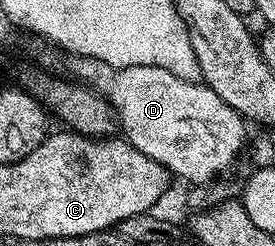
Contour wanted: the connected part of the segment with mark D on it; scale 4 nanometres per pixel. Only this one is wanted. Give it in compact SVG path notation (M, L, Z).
M71 55L69 60L69 75L79 85L85 85L109 101L124 139L136 146L136 150L140 150L142 154L148 154L153 160L165 165L177 179L185 180L191 185L208 184L221 177L221 172L228 171L233 166L234 159L241 154L242 143L246 140L247 121L208 85L198 80L185 80L172 74L172 70L164 70L160 66L113 68L91 56Z

